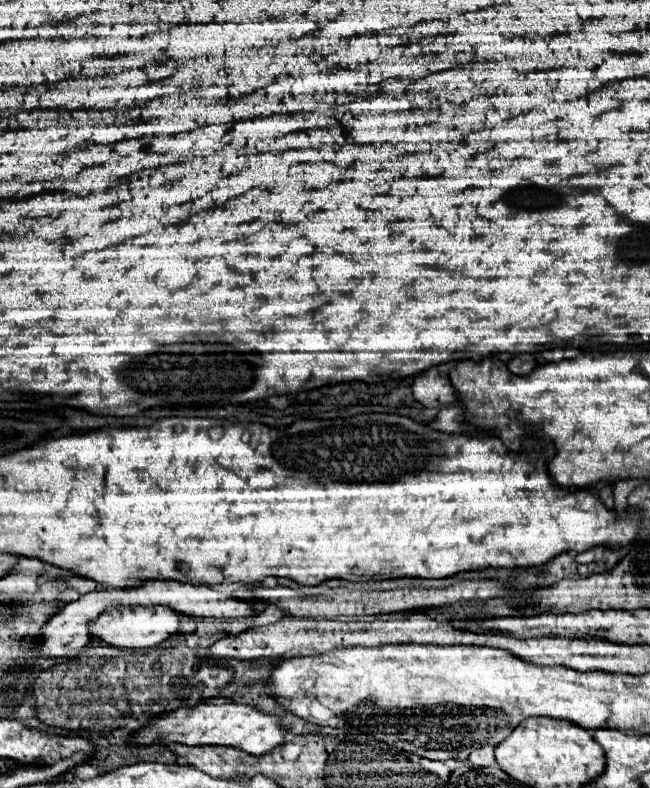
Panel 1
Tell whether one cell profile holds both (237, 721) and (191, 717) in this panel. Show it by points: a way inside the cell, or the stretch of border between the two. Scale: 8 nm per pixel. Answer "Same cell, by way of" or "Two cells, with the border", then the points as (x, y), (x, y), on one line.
Same cell, by way of (209, 723)

